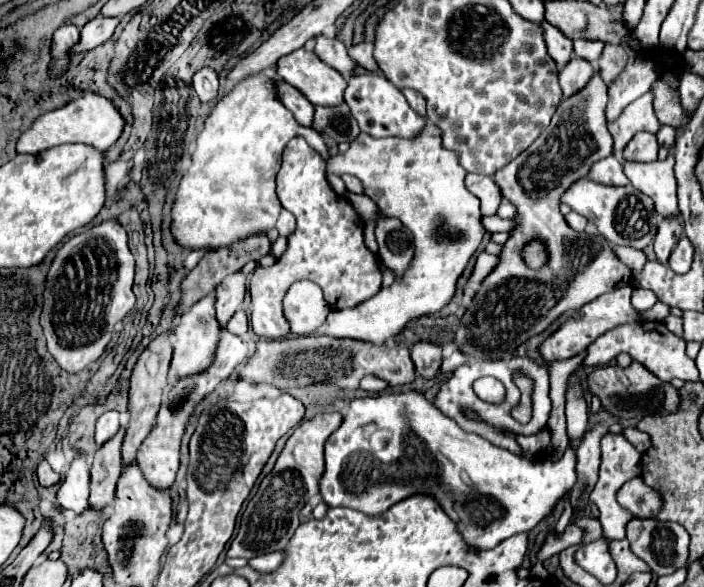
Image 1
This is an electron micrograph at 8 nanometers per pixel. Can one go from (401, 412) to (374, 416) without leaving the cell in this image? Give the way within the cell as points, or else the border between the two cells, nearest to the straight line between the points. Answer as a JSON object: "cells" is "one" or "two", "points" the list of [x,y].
{"cells":"one","points":[[387,413]]}

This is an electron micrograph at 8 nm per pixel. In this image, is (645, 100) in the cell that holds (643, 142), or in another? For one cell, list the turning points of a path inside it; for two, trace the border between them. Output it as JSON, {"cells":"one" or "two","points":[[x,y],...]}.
{"cells":"two","points":[[621,159],[622,151],[625,149],[625,146],[627,146],[627,144],[633,139],[633,136],[635,136],[635,134],[645,131],[657,135]]}

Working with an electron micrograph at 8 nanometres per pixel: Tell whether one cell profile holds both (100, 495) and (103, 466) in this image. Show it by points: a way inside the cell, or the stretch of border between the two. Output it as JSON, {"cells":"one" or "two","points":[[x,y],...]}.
{"cells":"one","points":[[110,478]]}

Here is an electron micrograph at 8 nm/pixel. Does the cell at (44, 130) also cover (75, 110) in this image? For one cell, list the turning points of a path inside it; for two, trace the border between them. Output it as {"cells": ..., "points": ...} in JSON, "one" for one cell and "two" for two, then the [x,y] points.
{"cells":"one","points":[[59,117]]}

